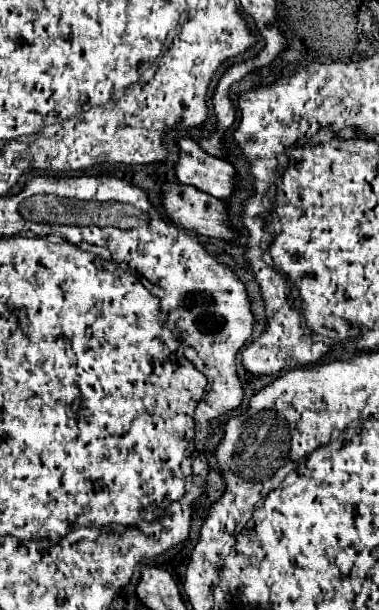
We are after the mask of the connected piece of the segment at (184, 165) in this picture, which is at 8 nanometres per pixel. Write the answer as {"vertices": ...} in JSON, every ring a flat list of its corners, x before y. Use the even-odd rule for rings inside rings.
{"vertices":[[179,139,177,149,179,149,179,157,177,157,177,163,175,163,175,175,177,175,179,183,199,187,201,191,215,195,219,199,227,199,233,193,233,189,235,189,235,169,233,169,231,163,205,153,193,139]]}

